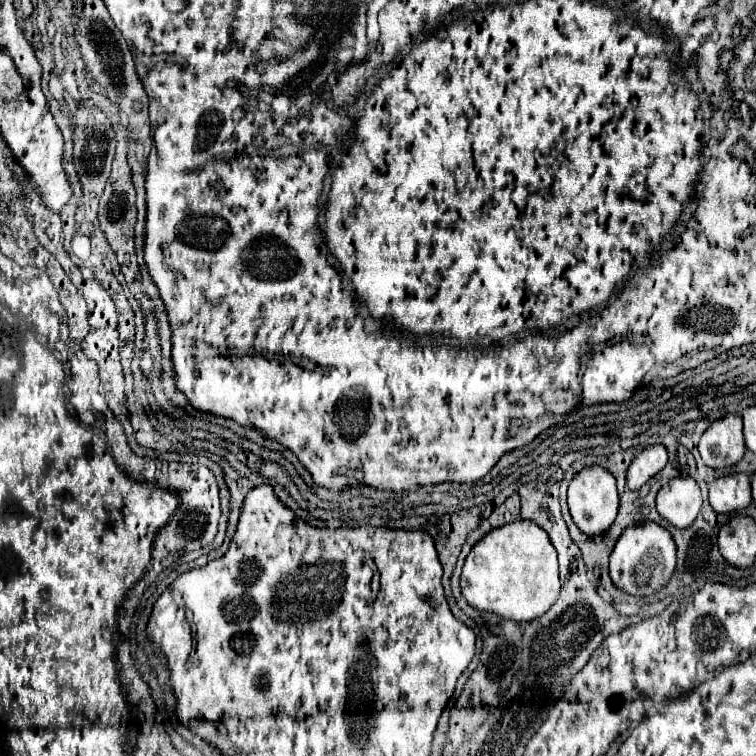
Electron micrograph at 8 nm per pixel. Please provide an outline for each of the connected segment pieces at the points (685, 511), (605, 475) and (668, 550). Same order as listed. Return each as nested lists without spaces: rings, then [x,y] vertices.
[[[673,478],[663,484],[657,494],[659,514],[677,528],[687,528],[693,524],[701,512],[701,506],[701,490],[693,478]]]
[[[585,466],[581,472],[577,472],[569,484],[569,496],[567,496],[569,512],[573,516],[573,522],[577,528],[585,534],[603,534],[613,524],[617,510],[619,510],[619,492],[615,478],[609,470],[603,466]]]
[[[641,522],[625,528],[609,558],[609,572],[613,584],[633,596],[655,594],[661,586],[669,582],[673,568],[675,568],[675,542],[671,534],[655,522]]]

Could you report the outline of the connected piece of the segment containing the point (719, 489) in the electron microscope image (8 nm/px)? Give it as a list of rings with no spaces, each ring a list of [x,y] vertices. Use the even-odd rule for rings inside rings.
[[[733,474],[715,480],[709,486],[709,502],[717,514],[747,508],[751,498],[751,480],[747,474]]]

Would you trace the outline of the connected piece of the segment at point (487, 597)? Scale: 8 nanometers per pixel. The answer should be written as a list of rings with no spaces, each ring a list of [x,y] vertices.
[[[515,520],[489,532],[489,536],[483,536],[483,540],[471,548],[461,572],[461,594],[467,604],[481,612],[491,612],[517,624],[525,624],[529,620],[535,620],[537,616],[543,616],[559,598],[559,588],[561,584],[557,552],[549,540],[549,534],[545,534],[535,522],[529,520]]]

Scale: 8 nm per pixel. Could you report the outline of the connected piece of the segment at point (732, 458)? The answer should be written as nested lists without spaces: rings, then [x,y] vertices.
[[[729,414],[715,420],[701,436],[699,454],[709,468],[735,466],[745,454],[741,416]]]

